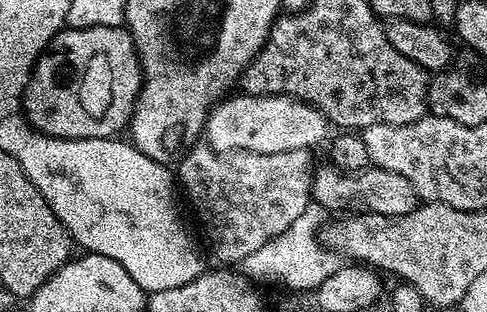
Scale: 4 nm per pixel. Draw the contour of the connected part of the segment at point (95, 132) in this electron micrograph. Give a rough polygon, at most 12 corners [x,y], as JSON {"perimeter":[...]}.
{"perimeter":[[64,27],[23,91],[46,136],[106,140],[141,83],[122,27]]}

